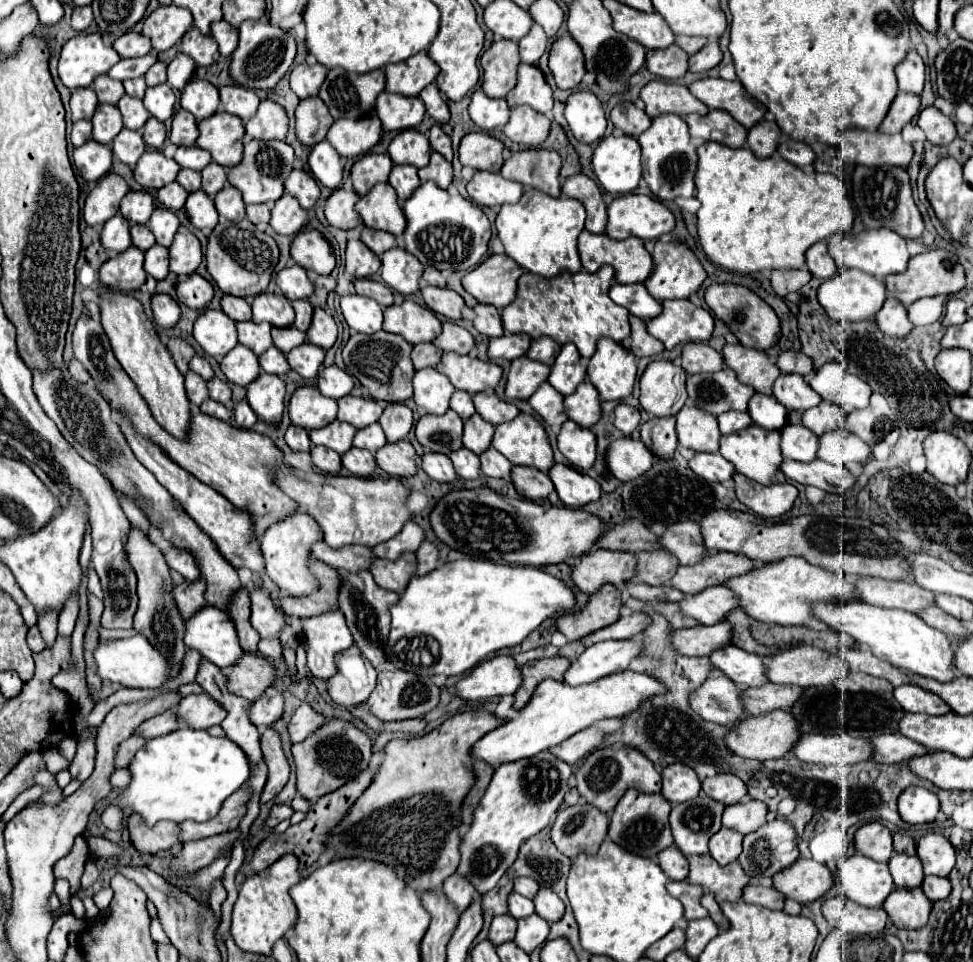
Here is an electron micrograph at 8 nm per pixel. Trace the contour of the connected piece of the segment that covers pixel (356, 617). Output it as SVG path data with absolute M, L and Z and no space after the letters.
M369 571L359 573L343 573L341 583L341 595L339 595L339 609L343 611L347 625L353 633L355 645L361 649L361 653L371 661L373 667L379 667L385 663L385 645L389 639L389 607L399 601L399 595L393 591L381 589Z

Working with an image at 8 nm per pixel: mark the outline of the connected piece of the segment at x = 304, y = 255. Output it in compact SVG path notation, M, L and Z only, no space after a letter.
M301 231L291 245L291 259L307 271L317 275L329 275L335 267L335 255L331 245L319 231Z

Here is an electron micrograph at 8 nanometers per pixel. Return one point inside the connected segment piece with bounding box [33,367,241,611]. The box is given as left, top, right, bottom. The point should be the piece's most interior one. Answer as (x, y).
(83, 416)

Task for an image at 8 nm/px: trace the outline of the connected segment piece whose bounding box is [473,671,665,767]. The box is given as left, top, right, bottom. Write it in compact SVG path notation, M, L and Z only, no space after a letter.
M623 671L609 677L603 677L593 683L585 685L565 685L565 681L545 679L533 693L531 701L525 709L521 709L521 715L515 719L509 719L501 727L493 729L489 735L481 737L473 747L473 757L483 759L489 765L497 767L505 761L517 761L525 757L533 757L539 751L551 749L559 745L561 741L569 739L571 735L579 733L581 729L609 719L609 717L625 717L639 709L639 705L645 703L645 699L651 699L655 695L665 693L665 685L657 681L655 677L647 673L637 671Z

